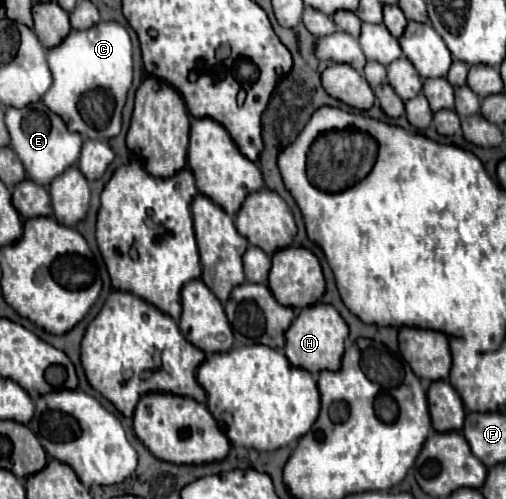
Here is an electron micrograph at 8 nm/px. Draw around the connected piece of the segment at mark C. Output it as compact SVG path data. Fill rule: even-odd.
M100 21L98 25L84 29L84 31L74 29L58 47L50 49L48 65L50 65L54 83L42 99L46 103L46 107L50 111L58 113L66 121L70 131L76 131L82 137L88 137L88 139L116 137L122 129L122 107L126 101L126 93L132 85L132 45L130 45L128 31L114 21L112 23ZM94 89L106 89L106 91L114 93L114 101L116 101L114 115L110 119L110 125L104 131L96 131L94 127L90 127L78 111L78 103L80 103L82 95L86 91L94 91Z

